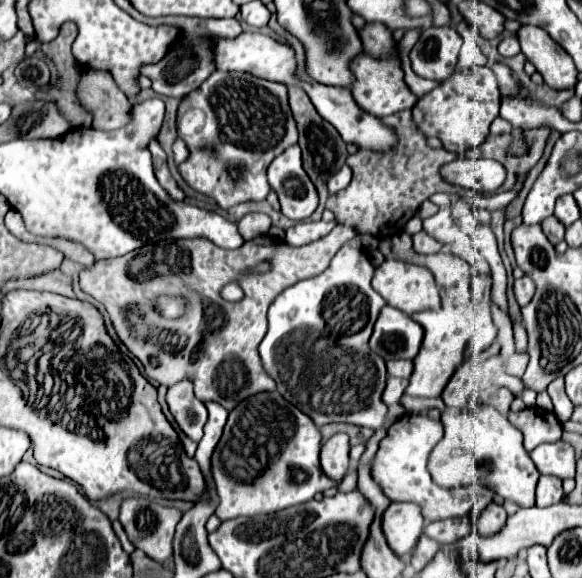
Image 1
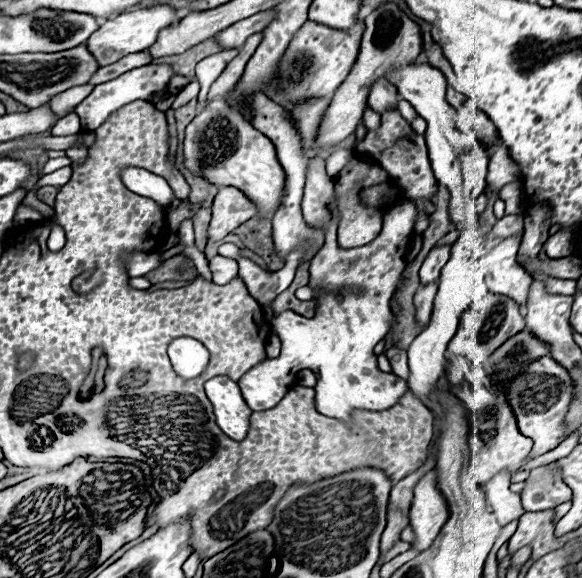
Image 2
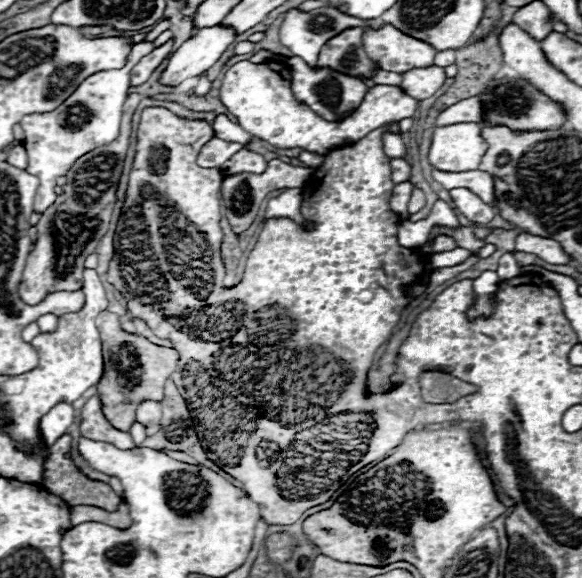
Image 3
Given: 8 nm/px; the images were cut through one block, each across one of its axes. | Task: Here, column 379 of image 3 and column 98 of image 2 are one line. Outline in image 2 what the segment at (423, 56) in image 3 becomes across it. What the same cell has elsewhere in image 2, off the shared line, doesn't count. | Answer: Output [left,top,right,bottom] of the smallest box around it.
[86,4,184,66]

